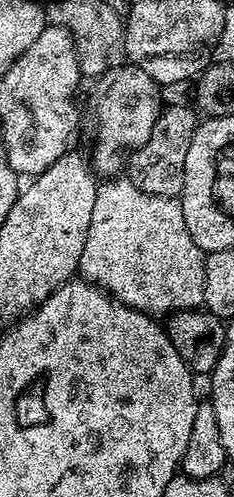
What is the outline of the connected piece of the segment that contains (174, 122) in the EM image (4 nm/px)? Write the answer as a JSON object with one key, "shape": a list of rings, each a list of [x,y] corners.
{"shape":[[[164,106],[157,117],[157,125],[153,125],[153,133],[149,133],[146,141],[130,152],[125,163],[125,175],[133,185],[137,185],[137,189],[141,189],[141,193],[166,199],[183,194],[185,153],[189,153],[189,141],[193,141],[197,126],[196,112],[188,107]]]}

